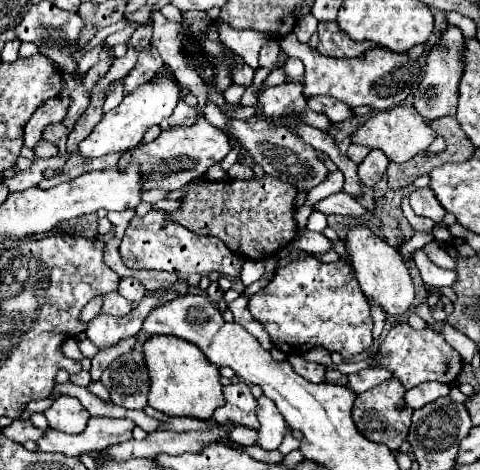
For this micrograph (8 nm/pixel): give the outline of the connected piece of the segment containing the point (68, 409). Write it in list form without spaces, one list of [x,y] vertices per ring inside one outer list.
[[[74,396],[54,398],[52,406],[44,412],[44,416],[48,418],[50,428],[60,430],[60,432],[68,432],[68,434],[82,432],[86,428],[88,418],[90,418],[88,410]]]

